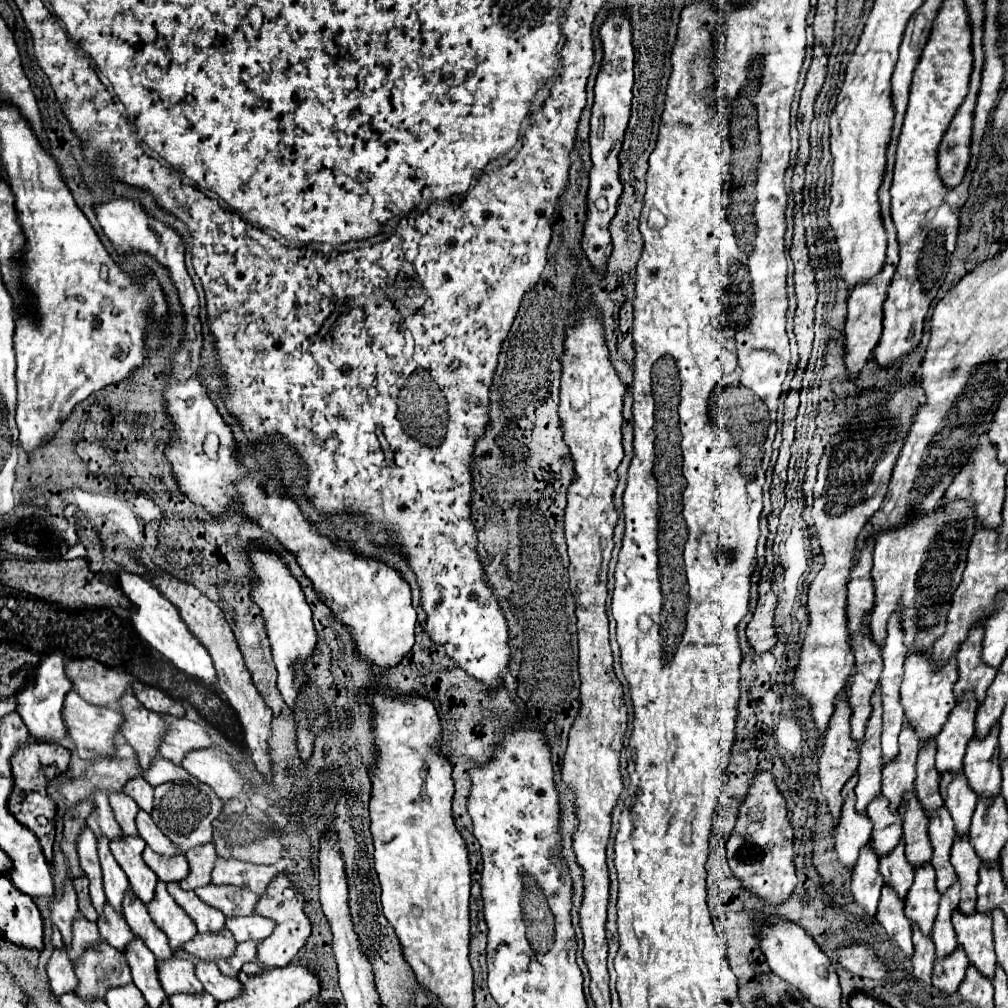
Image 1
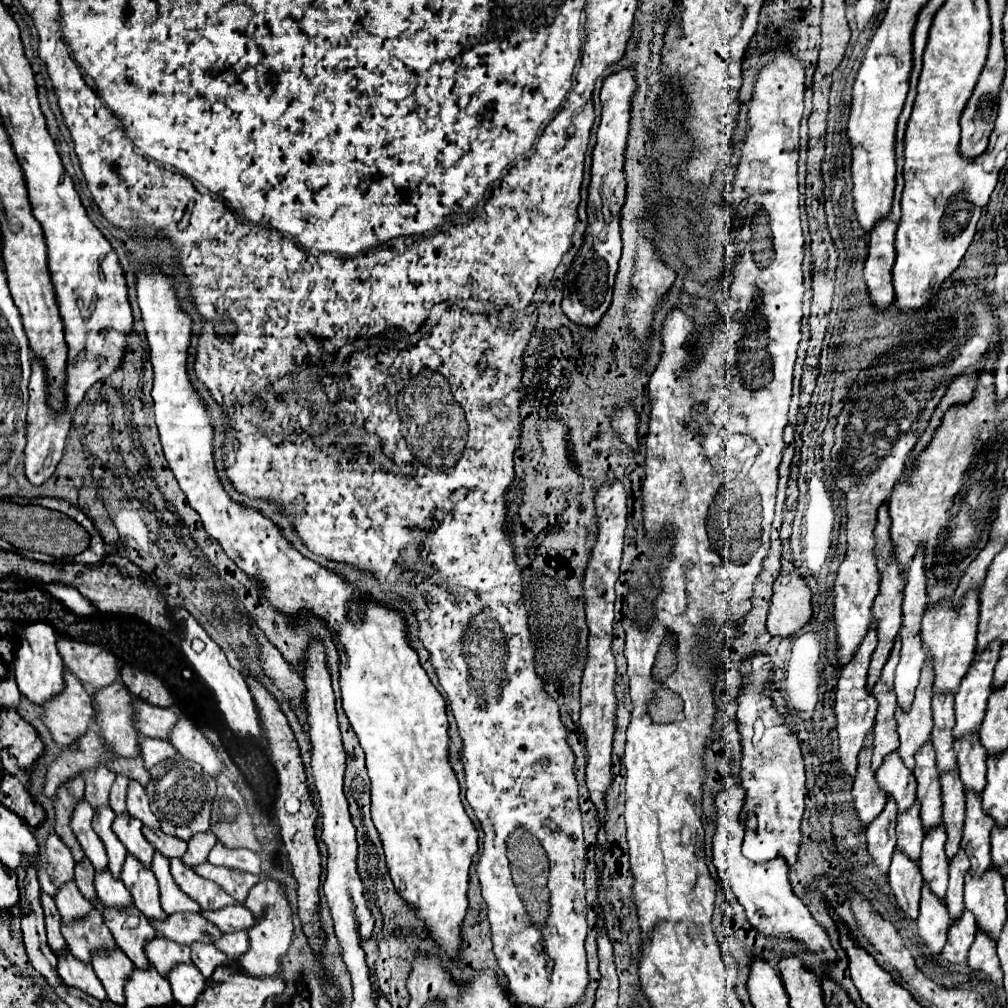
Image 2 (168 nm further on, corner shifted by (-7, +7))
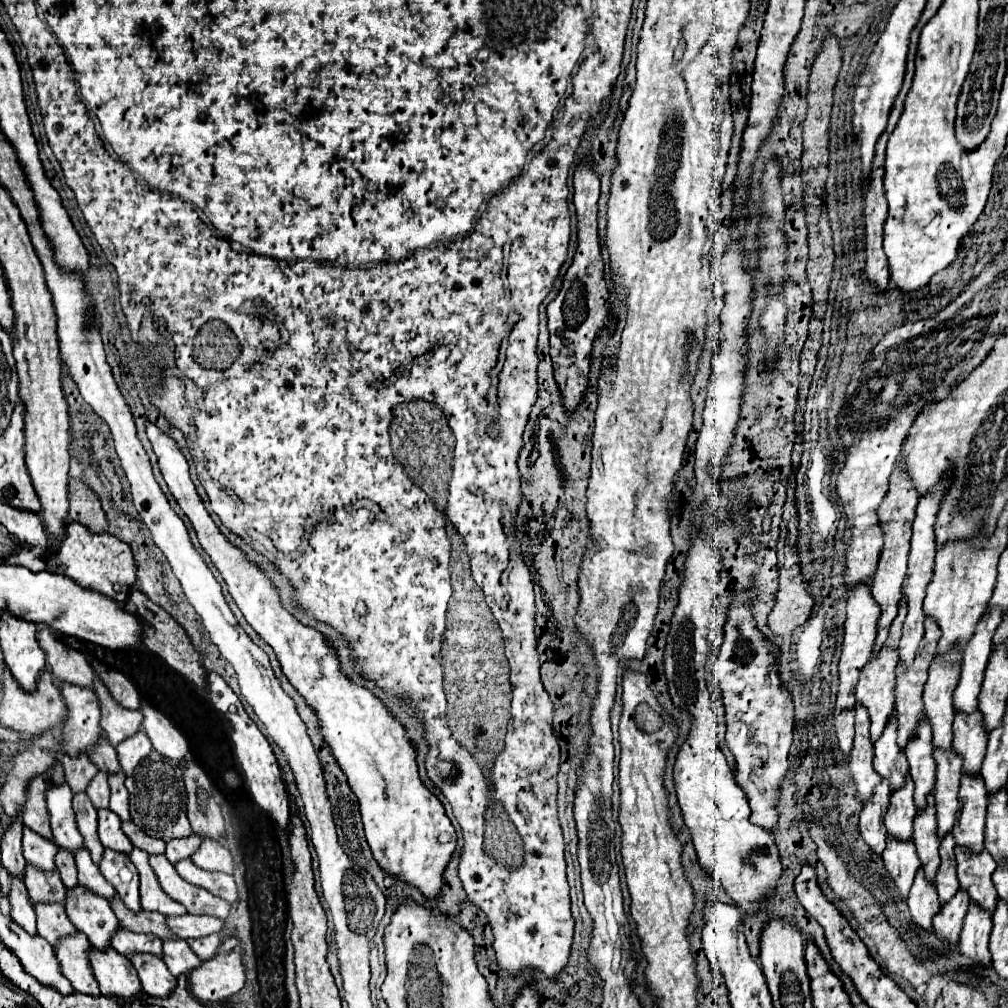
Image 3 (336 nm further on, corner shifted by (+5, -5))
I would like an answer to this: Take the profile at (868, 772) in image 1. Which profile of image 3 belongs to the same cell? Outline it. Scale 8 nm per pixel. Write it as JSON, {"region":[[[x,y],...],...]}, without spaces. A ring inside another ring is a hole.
{"region":[[[902,601],[896,619],[890,625],[890,635],[888,635],[886,643],[882,645],[880,653],[864,665],[864,669],[860,673],[860,683],[856,687],[856,701],[860,705],[864,705],[866,711],[868,711],[868,715],[870,715],[870,741],[872,743],[876,743],[882,737],[882,731],[888,725],[888,719],[890,719],[892,709],[894,709],[894,687],[896,687],[896,671],[894,669],[896,669],[896,661],[898,661],[896,645],[898,645],[900,635],[902,635],[900,631],[902,631],[904,617],[906,617],[906,603]]]}

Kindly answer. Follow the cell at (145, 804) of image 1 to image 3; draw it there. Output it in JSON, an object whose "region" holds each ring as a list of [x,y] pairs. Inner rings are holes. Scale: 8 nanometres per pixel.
{"region":[[[102,739],[100,745],[96,745],[96,749],[90,753],[90,761],[104,773],[120,773],[120,761],[116,757],[116,749]]]}

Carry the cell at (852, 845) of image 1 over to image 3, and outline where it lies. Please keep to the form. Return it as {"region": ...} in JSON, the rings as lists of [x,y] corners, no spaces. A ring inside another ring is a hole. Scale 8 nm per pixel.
{"region":[[[856,705],[856,737],[854,749],[850,755],[850,775],[856,785],[856,799],[860,803],[868,803],[872,799],[874,787],[882,781],[880,775],[872,769],[872,743],[870,743],[870,721],[868,711],[862,705]]]}

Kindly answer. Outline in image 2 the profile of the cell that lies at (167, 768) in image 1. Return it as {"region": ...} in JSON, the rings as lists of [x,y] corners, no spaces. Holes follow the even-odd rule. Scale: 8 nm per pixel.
{"region":[[[140,737],[138,739],[138,745],[140,745],[140,755],[144,759],[144,765],[146,769],[150,769],[152,765],[168,759],[168,757],[174,757],[176,749],[172,747],[170,741],[162,741],[162,739],[152,739],[152,737]]]}

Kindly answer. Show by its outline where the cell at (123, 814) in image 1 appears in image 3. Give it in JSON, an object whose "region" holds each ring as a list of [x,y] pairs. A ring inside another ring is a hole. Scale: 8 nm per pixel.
{"region":[[[100,771],[100,773],[92,779],[92,783],[88,785],[86,795],[90,797],[90,801],[92,801],[92,805],[94,805],[96,809],[104,809],[104,807],[108,807],[108,797],[110,797],[108,775]]]}

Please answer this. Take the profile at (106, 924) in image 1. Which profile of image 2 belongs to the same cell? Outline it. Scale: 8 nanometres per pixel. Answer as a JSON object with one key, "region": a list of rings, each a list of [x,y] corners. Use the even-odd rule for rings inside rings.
{"region":[[[110,869],[98,871],[94,877],[94,887],[98,893],[98,899],[104,905],[112,905],[112,907],[128,907],[132,903],[130,891],[124,887],[124,883],[120,879],[114,879]]]}

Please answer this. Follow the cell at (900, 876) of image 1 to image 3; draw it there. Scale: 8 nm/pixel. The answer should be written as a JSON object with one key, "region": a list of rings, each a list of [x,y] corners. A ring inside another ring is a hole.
{"region":[[[906,777],[906,785],[890,795],[890,807],[884,817],[888,835],[900,837],[900,841],[910,841],[910,837],[912,837],[912,823],[916,817],[912,793],[914,793],[912,779]]]}

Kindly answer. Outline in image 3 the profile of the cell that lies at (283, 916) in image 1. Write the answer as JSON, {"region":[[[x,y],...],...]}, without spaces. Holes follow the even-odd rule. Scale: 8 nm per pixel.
{"region":[[[234,935],[226,937],[216,957],[204,961],[190,973],[190,991],[202,1003],[216,1003],[232,997],[246,985],[244,949]]]}

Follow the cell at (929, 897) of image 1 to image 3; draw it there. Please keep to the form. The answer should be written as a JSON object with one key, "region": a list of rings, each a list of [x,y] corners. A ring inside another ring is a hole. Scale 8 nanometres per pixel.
{"region":[[[928,795],[928,807],[924,813],[918,813],[914,819],[914,835],[912,841],[916,845],[916,853],[922,861],[922,869],[926,879],[932,883],[936,877],[936,871],[940,867],[940,855],[938,855],[938,837],[936,837],[936,809],[934,809],[934,797]]]}

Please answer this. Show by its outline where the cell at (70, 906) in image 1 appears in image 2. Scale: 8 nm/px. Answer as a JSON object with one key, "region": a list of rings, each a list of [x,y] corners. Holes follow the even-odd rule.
{"region":[[[54,833],[46,839],[46,857],[38,865],[38,879],[44,893],[52,895],[64,881],[72,881],[74,877],[74,865],[70,849],[56,837]]]}

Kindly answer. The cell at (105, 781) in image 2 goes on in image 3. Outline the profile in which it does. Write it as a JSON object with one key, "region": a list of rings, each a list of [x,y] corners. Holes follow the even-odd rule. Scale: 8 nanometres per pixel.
{"region":[[[62,757],[62,767],[66,771],[66,783],[74,793],[86,791],[92,781],[92,775],[98,773],[96,765],[92,765],[88,757]]]}

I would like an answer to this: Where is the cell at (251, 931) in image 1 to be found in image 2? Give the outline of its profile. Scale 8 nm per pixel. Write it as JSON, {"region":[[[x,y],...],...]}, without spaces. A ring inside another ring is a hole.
{"region":[[[232,905],[232,907],[222,907],[216,911],[200,911],[200,913],[222,933],[242,931],[254,925],[254,915],[248,909],[244,909],[244,905]]]}

